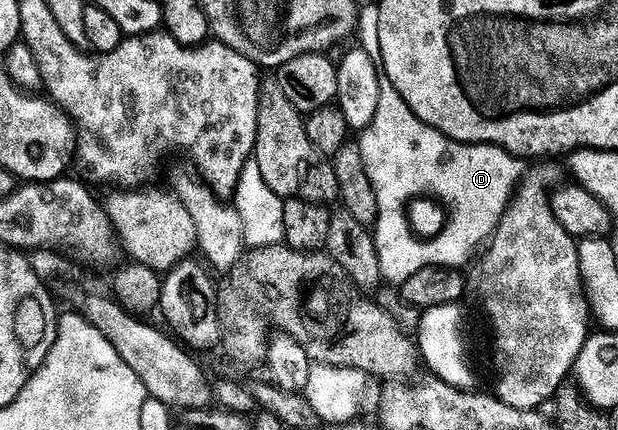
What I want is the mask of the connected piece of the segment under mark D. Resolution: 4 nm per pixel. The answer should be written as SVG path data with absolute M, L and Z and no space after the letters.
M386 79L379 82L377 115L373 123L362 130L360 137L363 138L358 138L357 144L375 193L412 193L414 198L430 195L438 199L449 214L446 225L451 228L451 233L455 233L455 241L463 237L463 241L467 241L467 249L478 250L499 228L525 176L524 158L516 157L508 149L499 145L465 145L461 141L448 139L444 133L417 119L409 103L401 99L397 87L393 87L393 83Z

